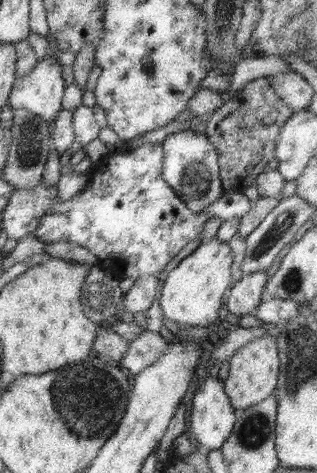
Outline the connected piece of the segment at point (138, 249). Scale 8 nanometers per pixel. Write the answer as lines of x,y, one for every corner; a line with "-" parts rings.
147,143
123,154
111,152
95,166
85,165
84,169
89,175
86,186
67,201
58,198
53,201
34,232
35,238
41,244
65,241
83,246
97,257
93,266
111,270
120,278
136,279
143,276
156,276
190,240
199,236
208,218
215,216
215,218
221,218
222,222
234,217
241,218
254,205
243,192
224,193
219,200
212,202
199,214
195,214
165,182
162,177
162,168
162,143

